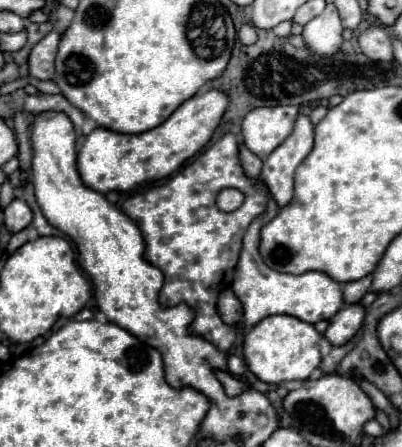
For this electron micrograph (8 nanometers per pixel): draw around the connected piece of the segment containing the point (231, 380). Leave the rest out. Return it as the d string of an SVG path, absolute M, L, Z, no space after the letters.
M216 370L216 378L222 382L222 386L224 386L224 390L226 390L228 396L238 396L244 390L248 390L248 384L242 382L242 380L238 380L238 378L234 378L230 372Z

